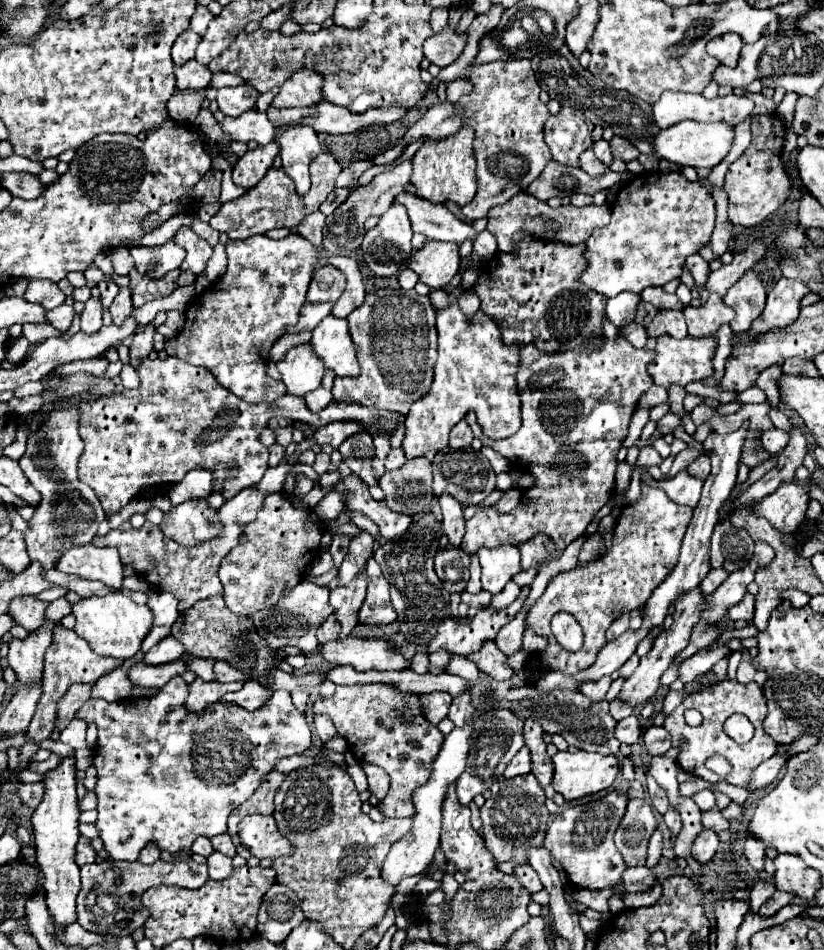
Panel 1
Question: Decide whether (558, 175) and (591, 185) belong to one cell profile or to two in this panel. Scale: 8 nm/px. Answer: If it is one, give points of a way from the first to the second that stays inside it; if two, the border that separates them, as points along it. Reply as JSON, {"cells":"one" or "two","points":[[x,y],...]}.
{"cells":"one","points":[[573,172]]}

